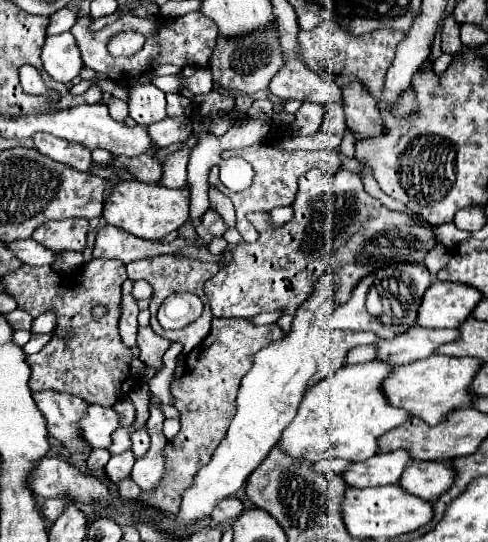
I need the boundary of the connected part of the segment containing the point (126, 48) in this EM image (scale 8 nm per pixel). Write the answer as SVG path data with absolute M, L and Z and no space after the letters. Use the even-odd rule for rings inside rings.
M123 31L123 33L117 33L107 49L113 57L131 57L135 53L139 53L139 49L143 47L143 35L141 33L135 33L135 31Z

